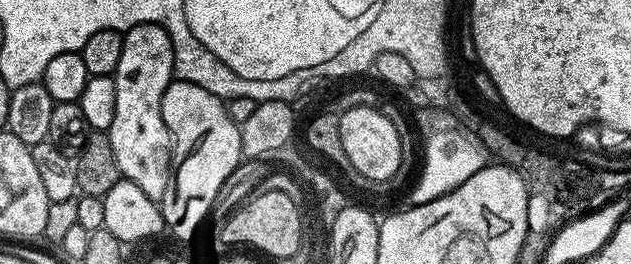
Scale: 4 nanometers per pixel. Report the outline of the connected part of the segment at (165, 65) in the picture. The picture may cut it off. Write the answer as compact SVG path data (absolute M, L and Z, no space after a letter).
M151 22L133 26L123 33L122 39L124 40L124 52L120 52L120 64L114 69L112 75L116 84L116 116L112 116L112 124L108 131L112 156L116 158L121 177L136 184L136 188L141 188L144 196L161 200L166 186L170 183L172 143L162 115L162 97L175 77L172 40L163 26L157 26Z

